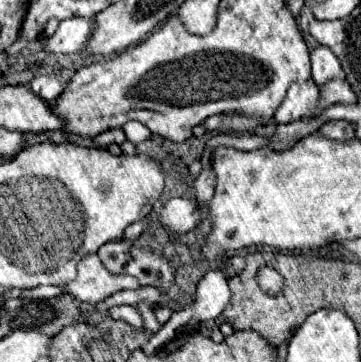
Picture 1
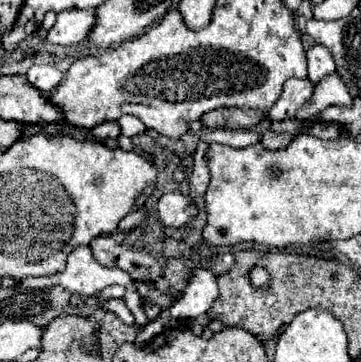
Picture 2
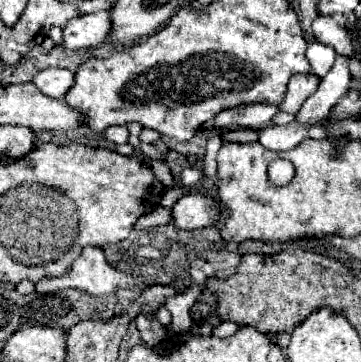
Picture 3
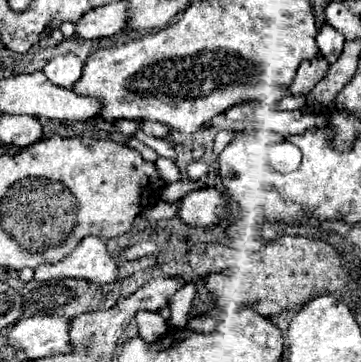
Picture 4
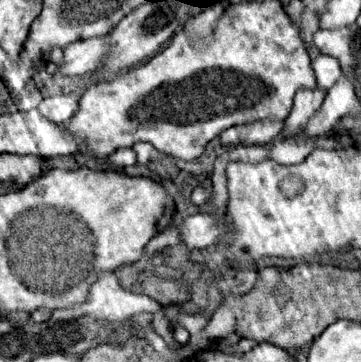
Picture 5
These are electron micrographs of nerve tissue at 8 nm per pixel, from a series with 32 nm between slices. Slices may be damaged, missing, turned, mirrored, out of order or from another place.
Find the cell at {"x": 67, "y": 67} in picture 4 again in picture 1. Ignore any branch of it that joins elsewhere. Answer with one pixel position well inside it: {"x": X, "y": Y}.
{"x": 47, "y": 87}

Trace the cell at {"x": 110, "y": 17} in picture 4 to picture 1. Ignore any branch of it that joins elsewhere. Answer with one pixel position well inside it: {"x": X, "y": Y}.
{"x": 73, "y": 33}

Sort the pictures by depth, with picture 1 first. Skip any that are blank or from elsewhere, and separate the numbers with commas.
1, 2, 5, 3, 4

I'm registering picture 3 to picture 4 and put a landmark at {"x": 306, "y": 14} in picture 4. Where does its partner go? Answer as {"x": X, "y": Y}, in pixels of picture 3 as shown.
{"x": 295, "y": 28}

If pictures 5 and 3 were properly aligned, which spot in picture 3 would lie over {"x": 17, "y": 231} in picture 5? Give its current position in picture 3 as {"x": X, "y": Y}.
{"x": 5, "y": 204}

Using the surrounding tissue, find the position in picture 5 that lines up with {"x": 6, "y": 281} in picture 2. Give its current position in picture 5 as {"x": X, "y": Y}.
{"x": 34, "y": 317}

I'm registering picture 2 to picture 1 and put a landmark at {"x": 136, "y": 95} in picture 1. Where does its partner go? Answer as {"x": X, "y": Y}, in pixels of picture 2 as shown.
{"x": 131, "y": 89}

